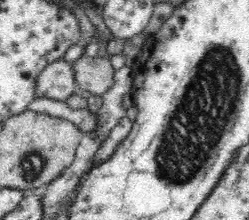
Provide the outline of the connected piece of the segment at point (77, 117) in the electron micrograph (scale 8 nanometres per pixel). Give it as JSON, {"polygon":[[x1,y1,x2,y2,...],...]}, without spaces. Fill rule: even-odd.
{"polygon":[[35,98,25,110,33,110,37,114,49,114,49,116,55,116,55,118,65,118,65,120,73,122,83,134,93,132,97,128,97,120,99,120,99,116,89,112,87,108,73,110,73,108,69,108,67,102,49,100,49,98]]}

